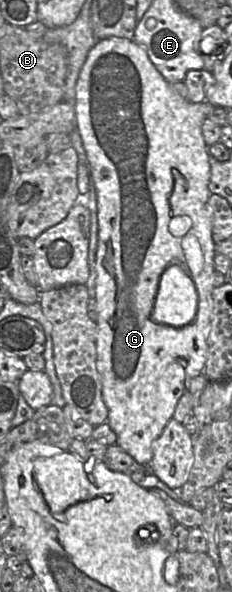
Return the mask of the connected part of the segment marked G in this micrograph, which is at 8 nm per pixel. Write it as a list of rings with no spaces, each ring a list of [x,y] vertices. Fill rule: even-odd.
[[[109,37],[99,40],[89,51],[81,68],[77,82],[74,99],[76,114],[76,129],[78,129],[87,155],[90,176],[97,195],[98,216],[98,244],[96,250],[96,284],[95,297],[97,308],[96,321],[96,367],[102,383],[102,397],[108,409],[107,423],[115,432],[117,441],[125,452],[139,464],[148,465],[153,456],[153,444],[162,434],[171,418],[176,405],[187,390],[188,381],[203,374],[207,360],[207,338],[211,325],[213,312],[214,289],[214,257],[215,242],[212,237],[212,209],[208,203],[211,195],[209,182],[211,168],[209,161],[209,146],[202,133],[202,125],[214,108],[208,101],[194,103],[183,98],[172,85],[164,78],[160,71],[150,60],[146,49],[133,39]],[[172,264],[179,265],[183,271],[195,280],[198,302],[197,313],[193,321],[182,327],[172,327],[157,323],[152,318],[152,310],[159,287],[160,277],[166,268]]]

